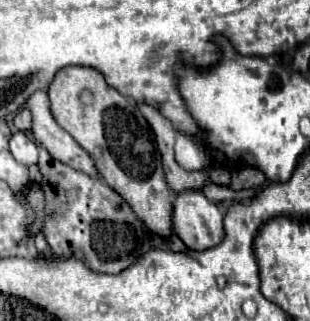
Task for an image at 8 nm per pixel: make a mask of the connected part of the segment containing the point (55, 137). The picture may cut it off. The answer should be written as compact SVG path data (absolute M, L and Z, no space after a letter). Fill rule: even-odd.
M43 90L35 92L29 98L27 108L31 110L31 116L33 116L31 134L33 134L37 144L45 146L47 152L55 160L59 160L75 170L81 170L89 176L97 176L93 160L89 158L89 154L53 120L51 110L49 110L49 100L47 100L47 94Z

